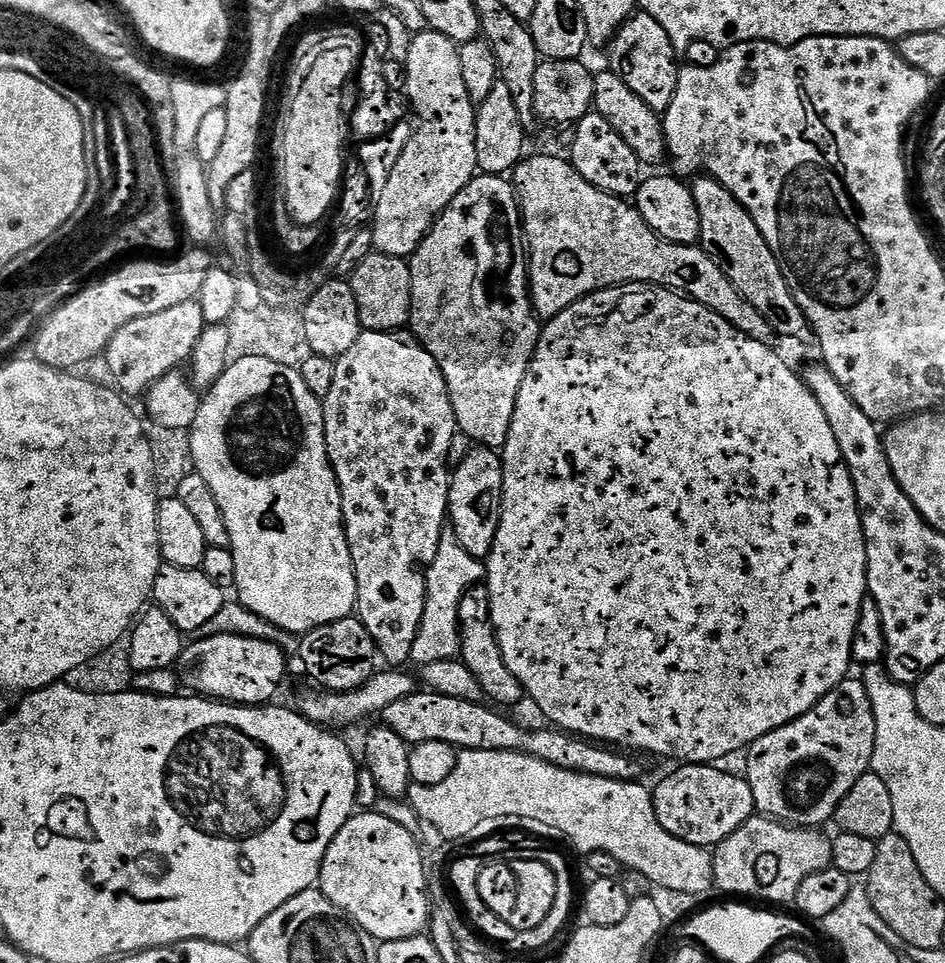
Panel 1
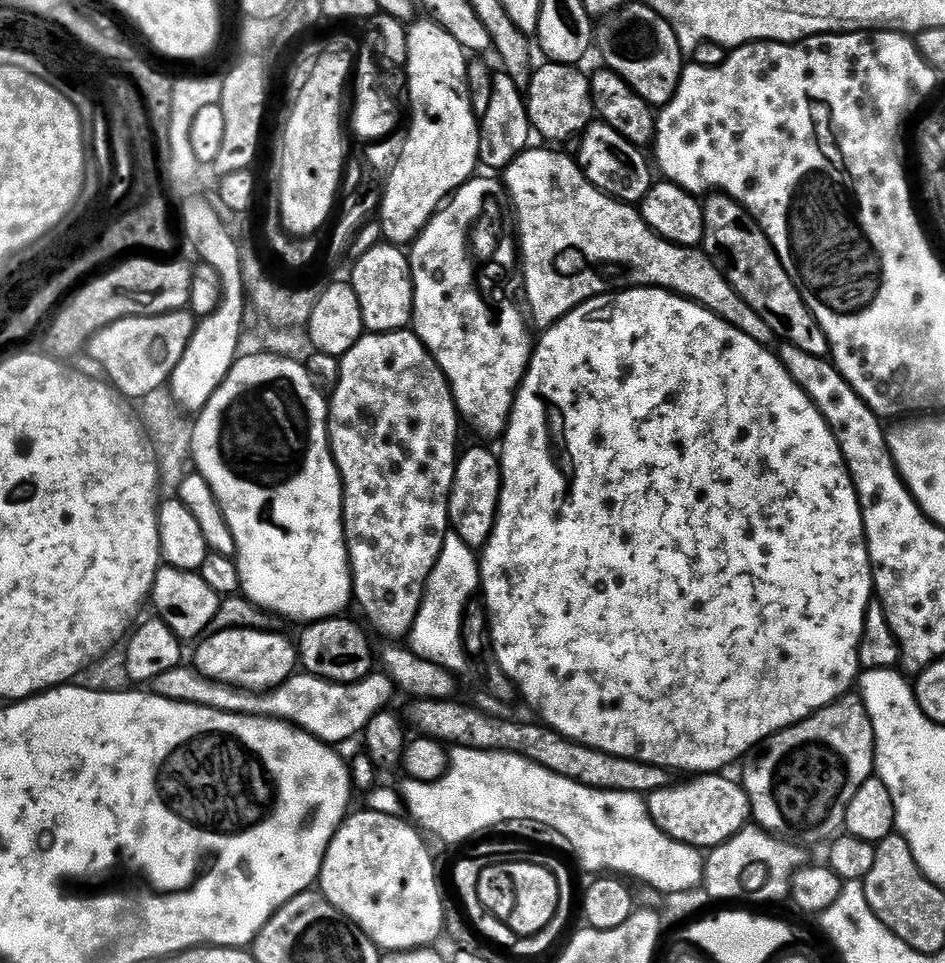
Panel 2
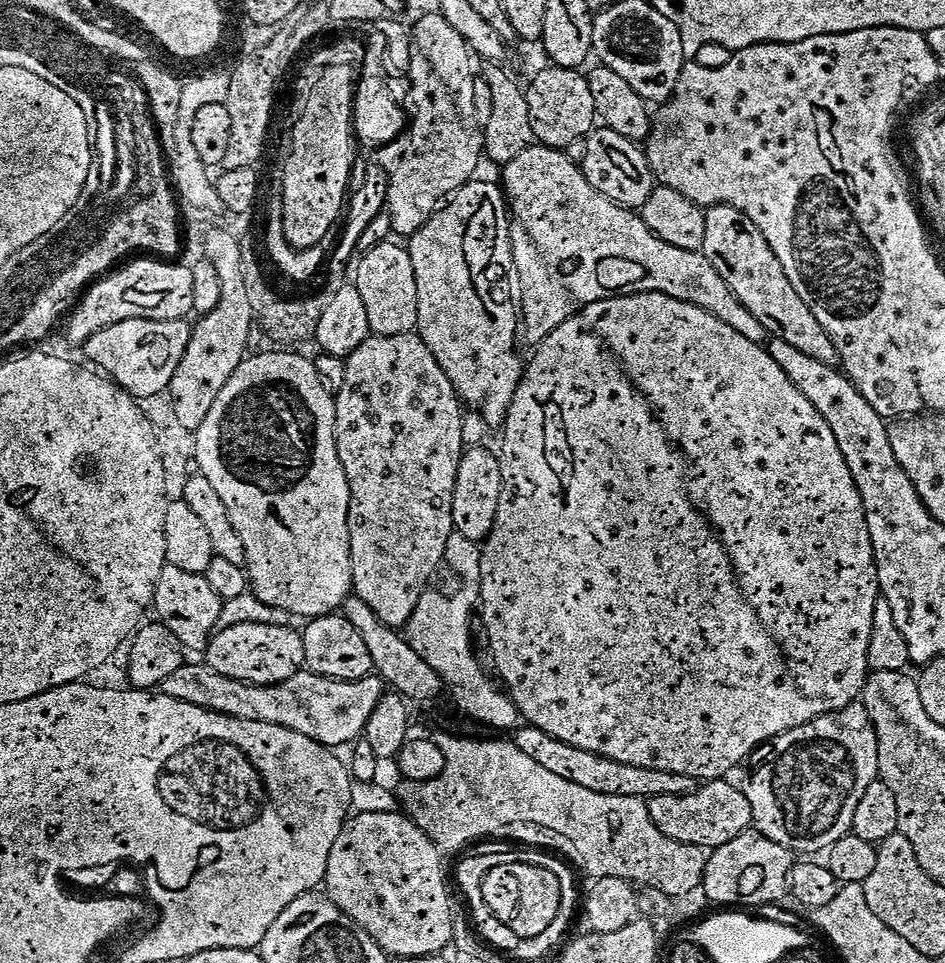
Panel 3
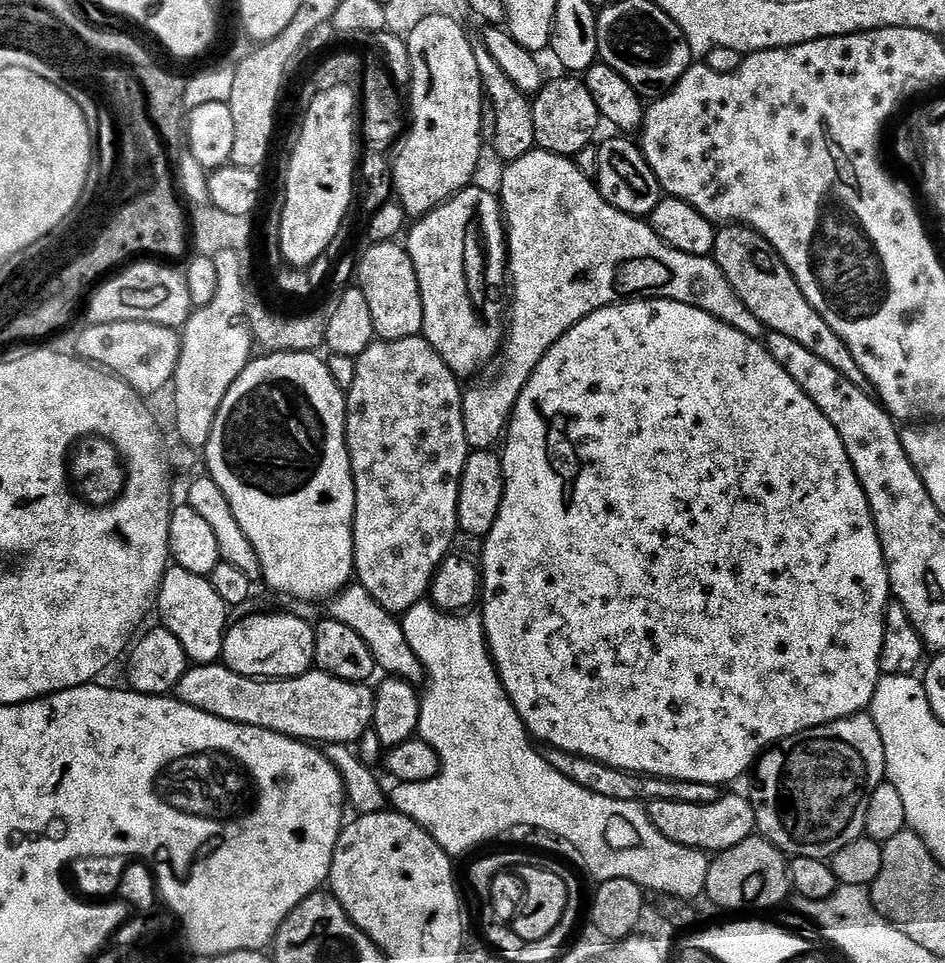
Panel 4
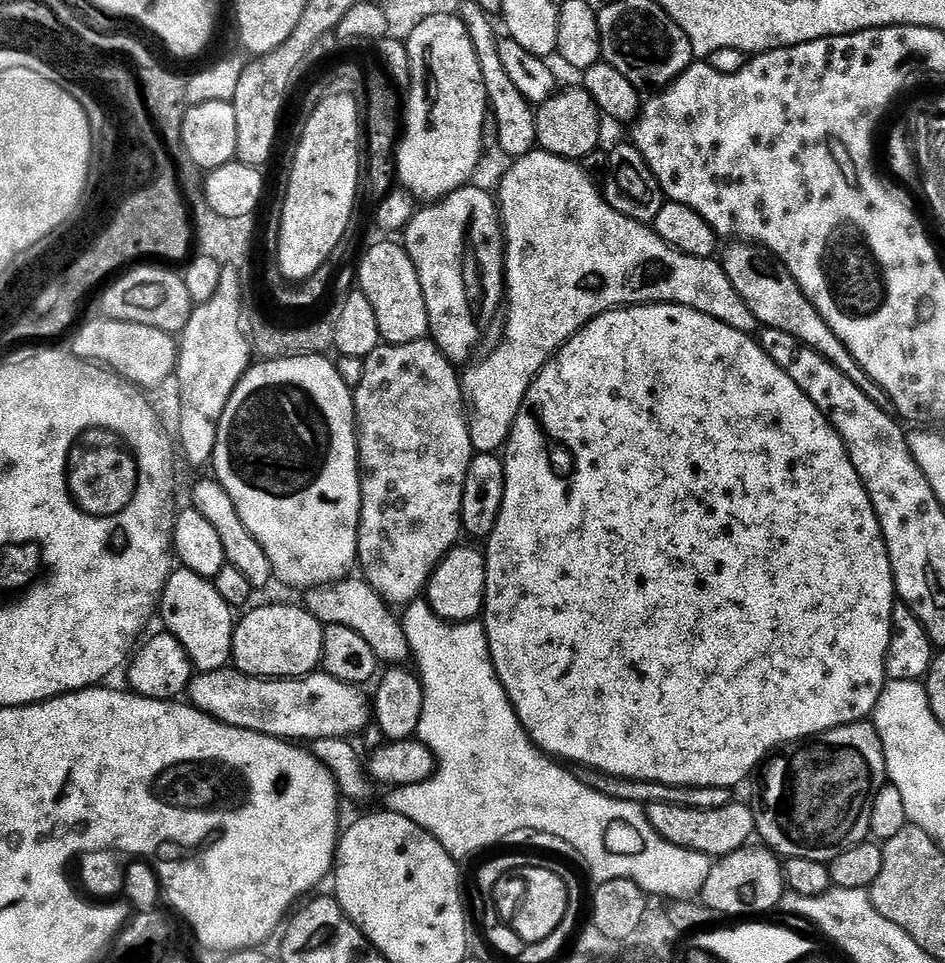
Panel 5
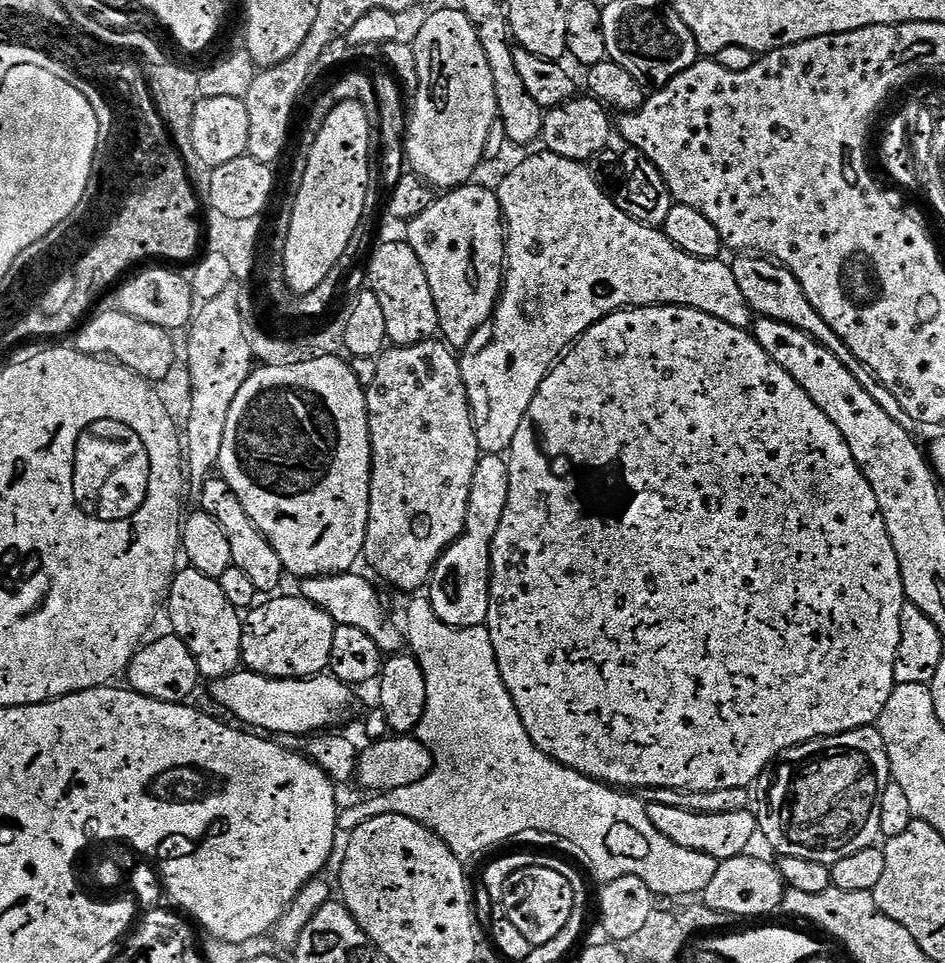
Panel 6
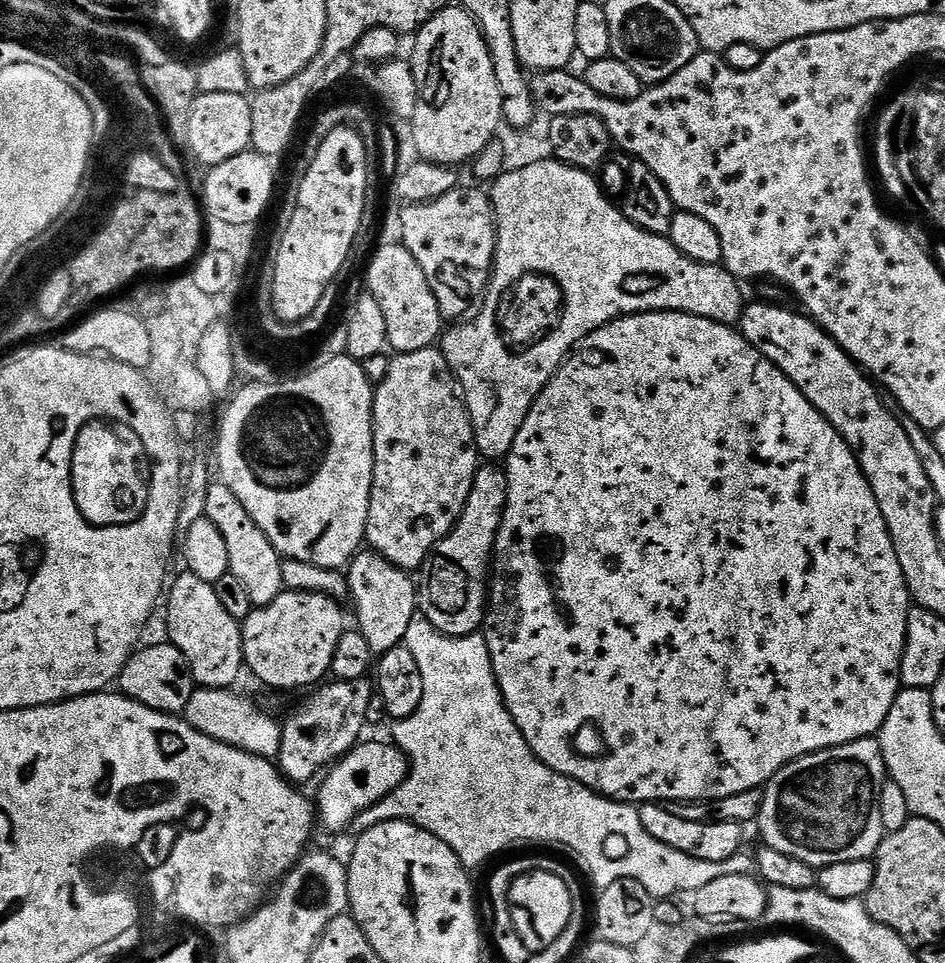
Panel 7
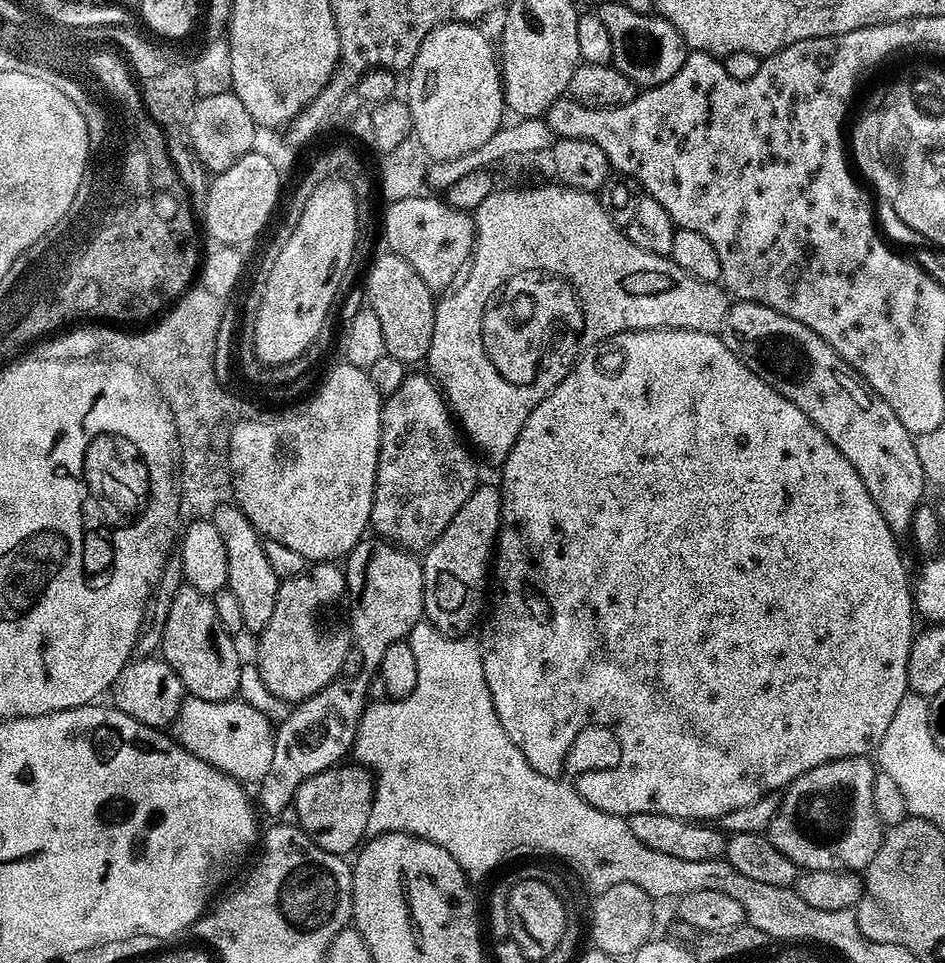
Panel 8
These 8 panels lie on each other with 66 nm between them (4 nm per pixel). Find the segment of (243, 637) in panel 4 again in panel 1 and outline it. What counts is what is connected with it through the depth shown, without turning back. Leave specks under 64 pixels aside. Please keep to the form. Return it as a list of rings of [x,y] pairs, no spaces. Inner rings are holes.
[[[226,634],[193,641],[180,653],[174,665],[181,685],[188,688],[189,693],[241,706],[264,706],[275,701],[272,699],[284,680],[286,660],[286,653],[280,649],[279,643]]]

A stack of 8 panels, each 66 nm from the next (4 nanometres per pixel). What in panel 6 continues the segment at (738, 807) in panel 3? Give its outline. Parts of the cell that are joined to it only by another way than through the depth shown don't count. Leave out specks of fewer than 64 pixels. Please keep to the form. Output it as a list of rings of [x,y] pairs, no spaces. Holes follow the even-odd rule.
[[[647,805],[650,822],[654,822],[663,836],[691,852],[710,854],[717,862],[733,860],[749,851],[752,839],[758,836],[758,816],[755,811],[734,810],[734,814],[690,814],[690,810],[678,810],[671,806]]]

